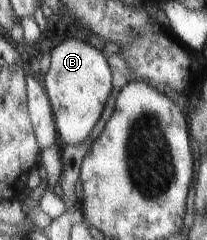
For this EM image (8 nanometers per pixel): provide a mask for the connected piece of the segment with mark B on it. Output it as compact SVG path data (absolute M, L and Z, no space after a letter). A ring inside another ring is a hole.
M69 38L51 51L51 65L45 75L47 90L55 117L61 146L78 146L89 140L102 118L110 98L112 70L106 54L84 40Z

